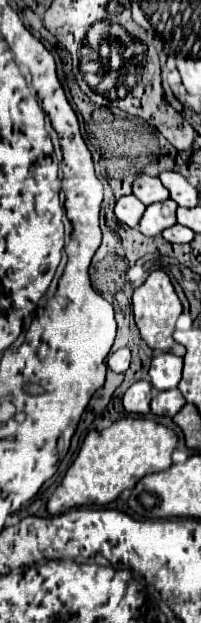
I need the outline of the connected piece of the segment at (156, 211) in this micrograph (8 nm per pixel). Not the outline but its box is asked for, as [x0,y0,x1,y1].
[138,200,178,236]

